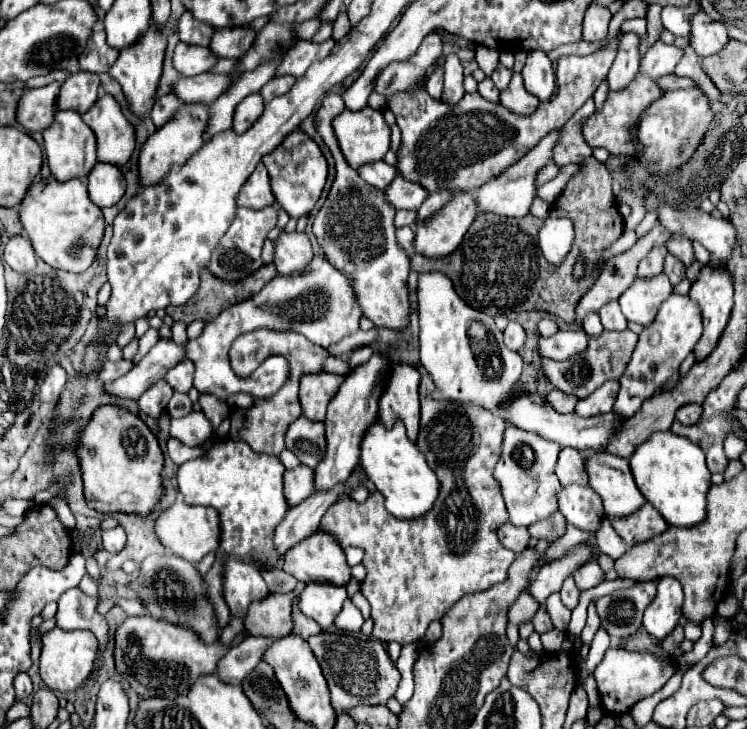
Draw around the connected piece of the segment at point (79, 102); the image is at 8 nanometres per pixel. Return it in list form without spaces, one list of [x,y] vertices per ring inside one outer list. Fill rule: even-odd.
[[[74,72],[62,84],[58,96],[58,110],[76,110],[80,114],[88,112],[98,100],[100,80],[92,72]]]

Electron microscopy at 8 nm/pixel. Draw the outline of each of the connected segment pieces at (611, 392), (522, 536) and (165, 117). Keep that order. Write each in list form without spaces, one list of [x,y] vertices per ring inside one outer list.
[[[608,380],[606,384],[602,384],[594,394],[590,394],[584,400],[578,400],[574,412],[582,418],[590,418],[590,416],[598,416],[604,412],[610,412],[616,400],[620,384],[616,380]]]
[[[506,522],[504,526],[498,528],[498,538],[506,548],[510,548],[512,552],[518,554],[518,552],[528,548],[530,534],[528,534],[528,528],[518,528],[518,526]]]
[[[166,94],[166,96],[158,98],[154,102],[154,106],[152,106],[152,112],[150,112],[152,122],[156,124],[156,128],[160,128],[162,124],[166,124],[180,106],[182,106],[182,102],[174,94]]]

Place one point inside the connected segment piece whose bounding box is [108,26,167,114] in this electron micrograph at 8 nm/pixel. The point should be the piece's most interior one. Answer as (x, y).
(138, 68)

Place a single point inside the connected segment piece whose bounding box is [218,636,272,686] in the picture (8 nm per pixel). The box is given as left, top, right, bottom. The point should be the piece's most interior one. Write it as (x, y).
(242, 659)

